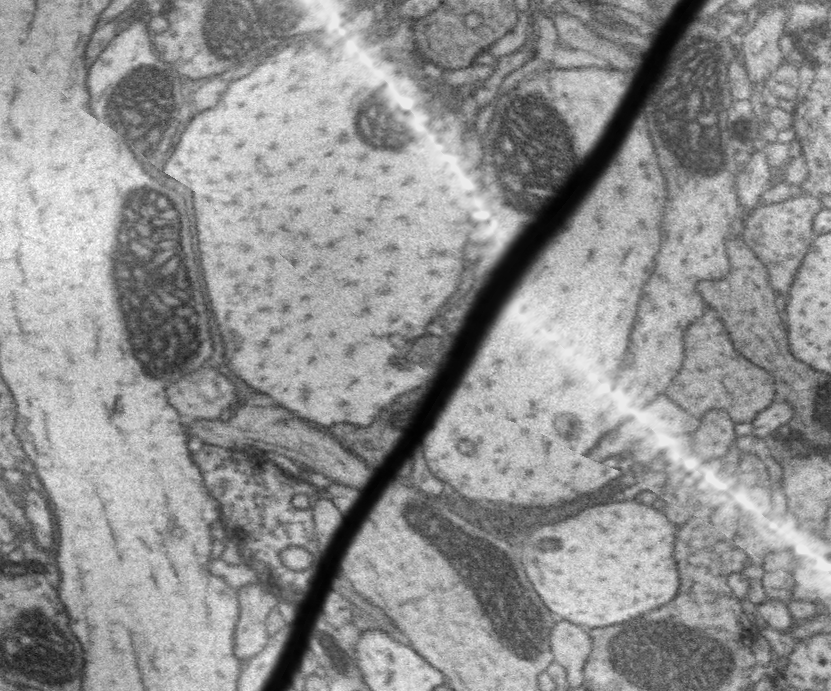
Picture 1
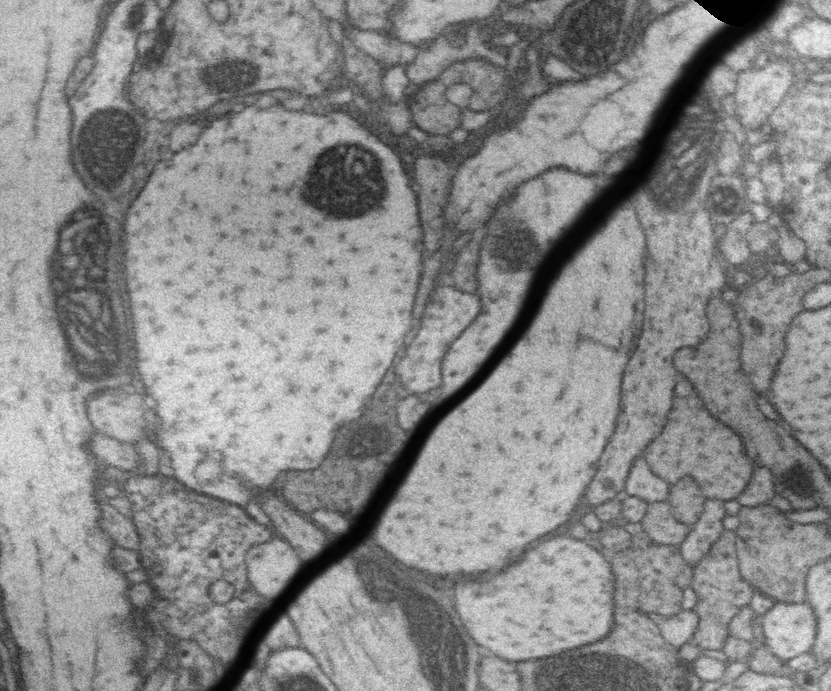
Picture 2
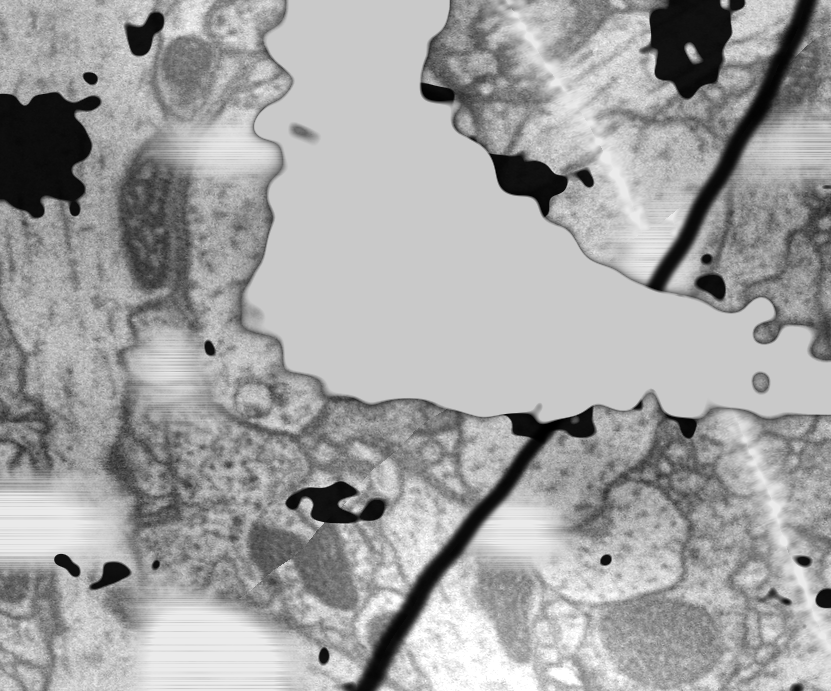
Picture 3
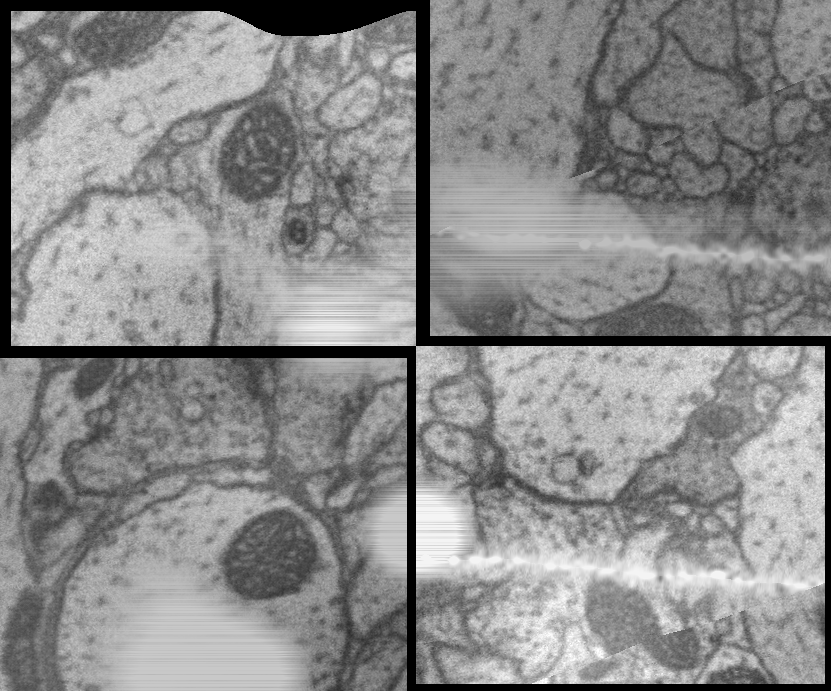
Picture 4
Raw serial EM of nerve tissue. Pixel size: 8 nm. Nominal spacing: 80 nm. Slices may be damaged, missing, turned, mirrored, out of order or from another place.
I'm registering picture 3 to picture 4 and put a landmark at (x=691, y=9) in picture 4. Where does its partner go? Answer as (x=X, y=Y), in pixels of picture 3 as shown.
(x=777, y=282)

